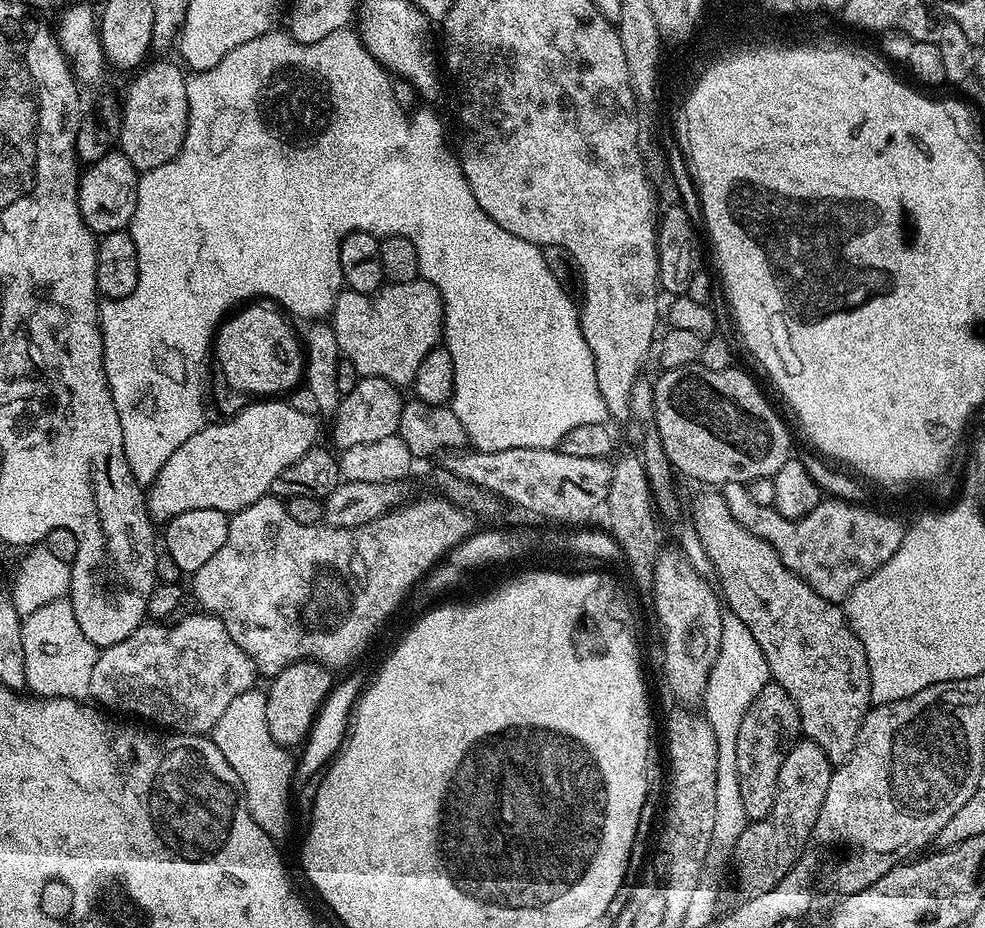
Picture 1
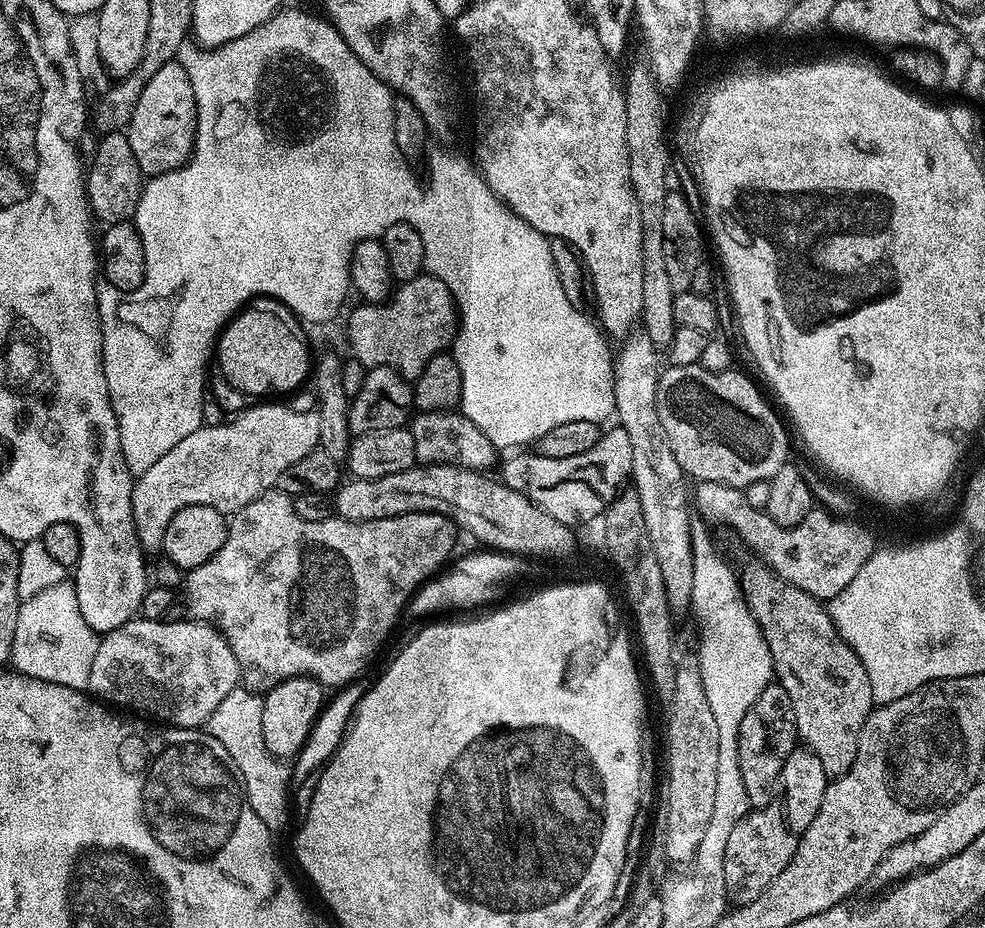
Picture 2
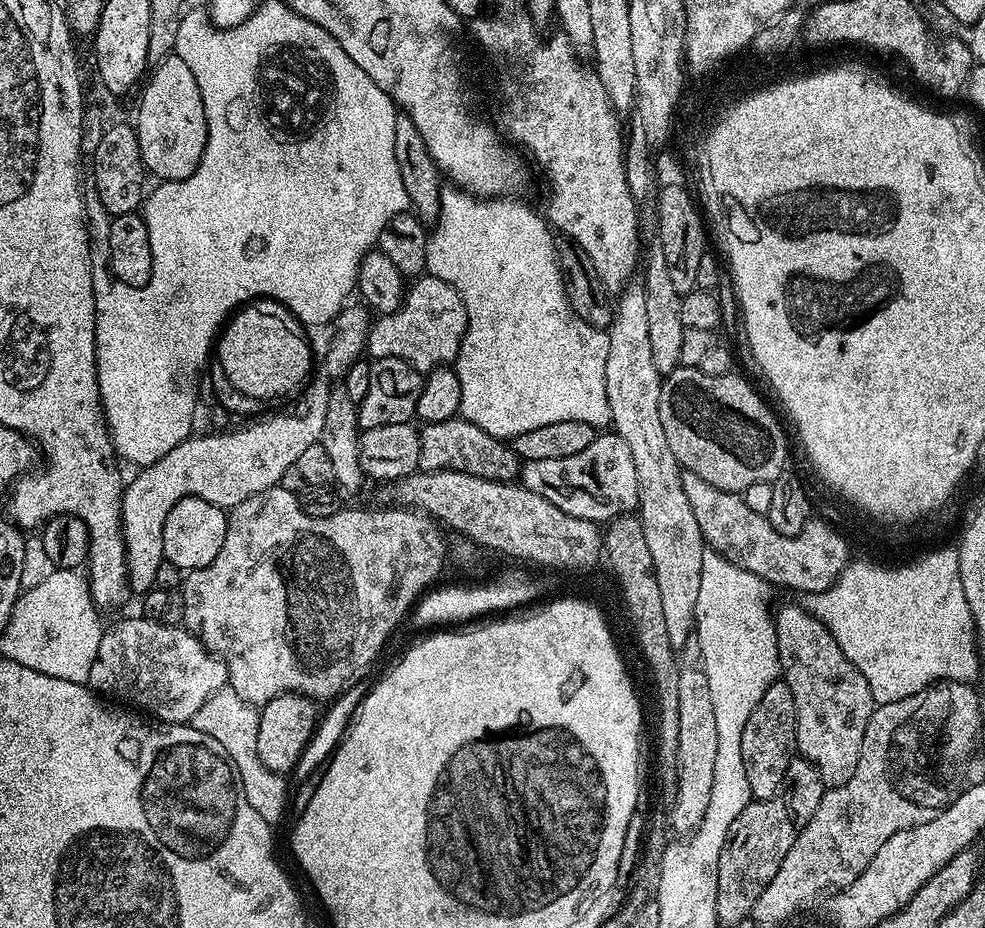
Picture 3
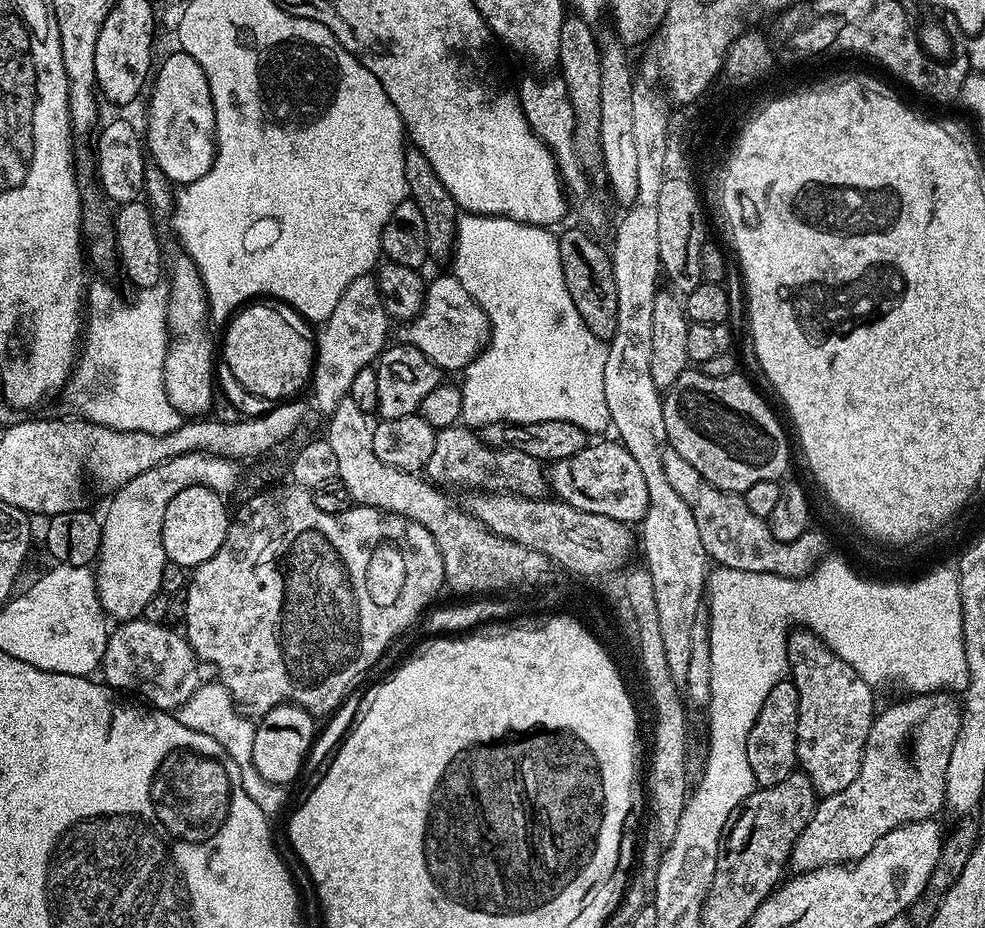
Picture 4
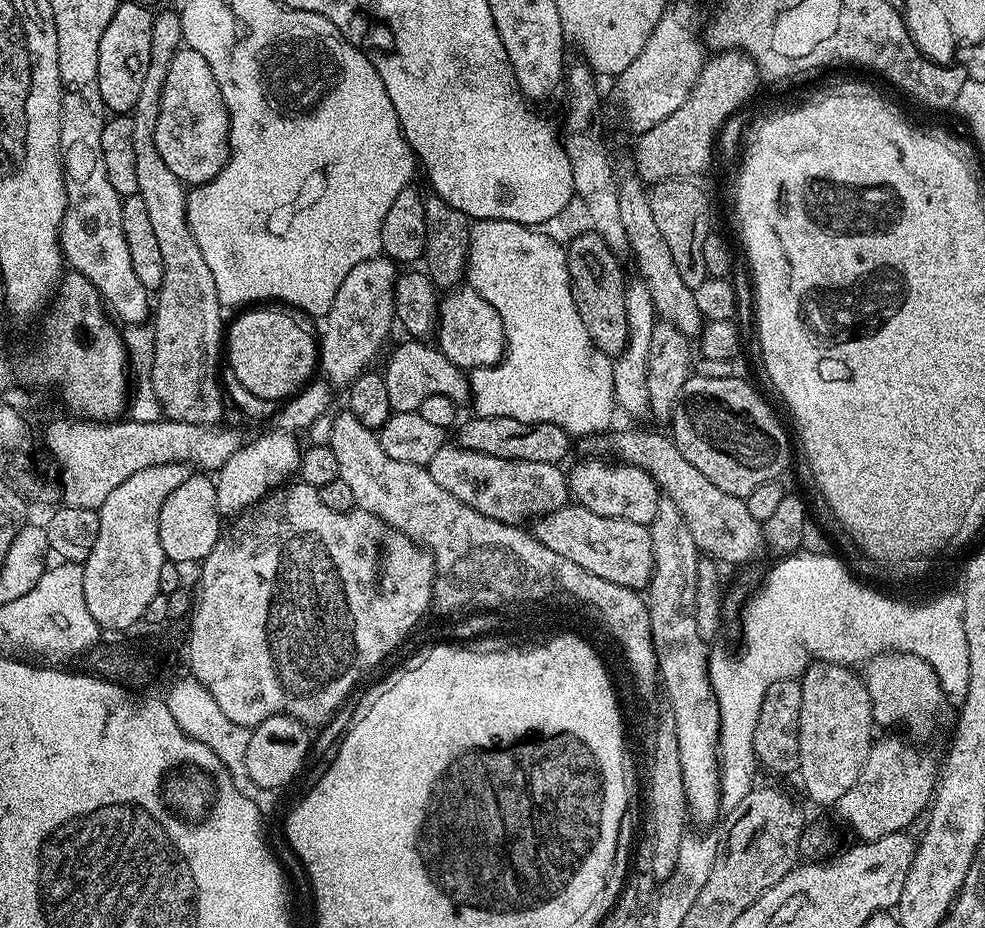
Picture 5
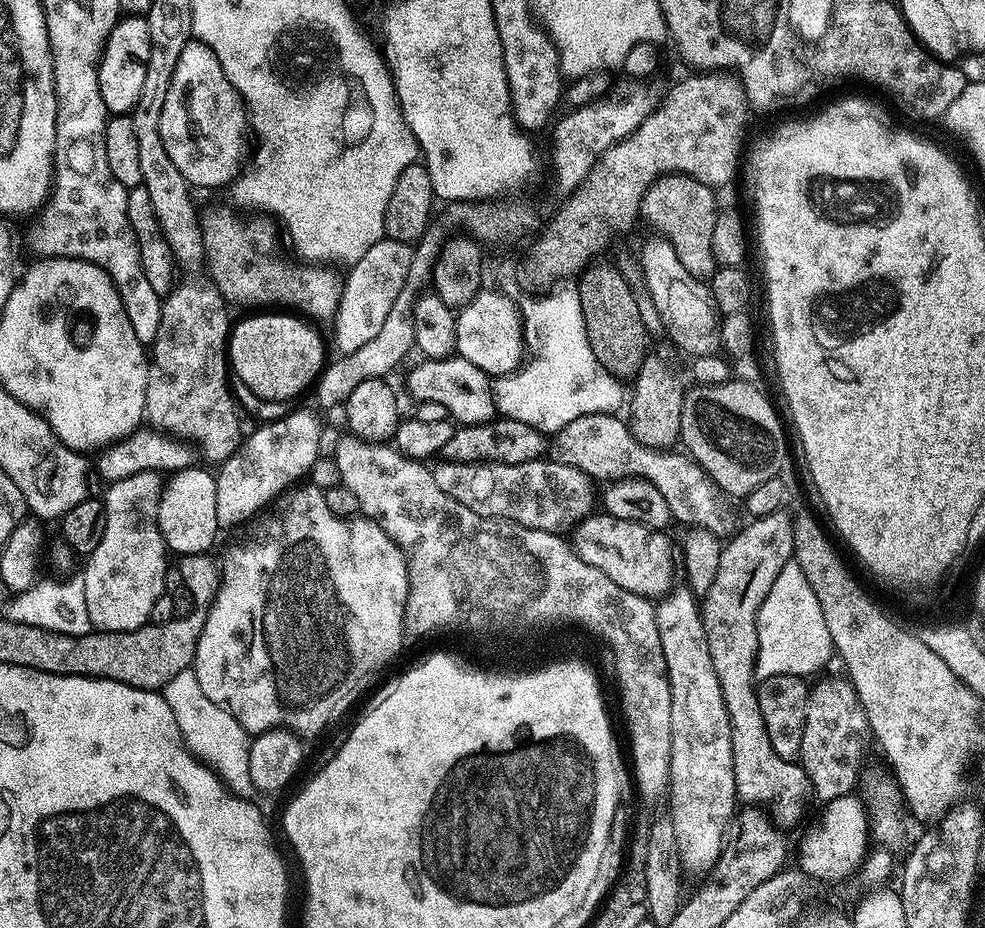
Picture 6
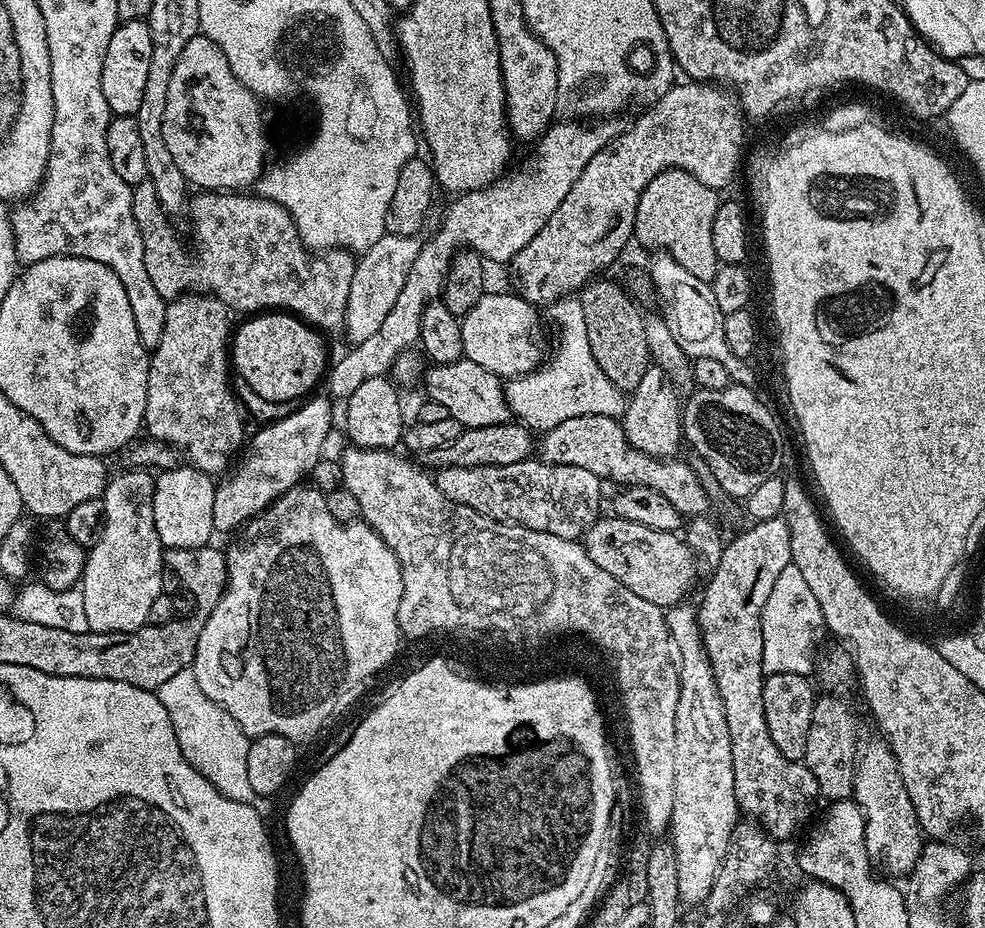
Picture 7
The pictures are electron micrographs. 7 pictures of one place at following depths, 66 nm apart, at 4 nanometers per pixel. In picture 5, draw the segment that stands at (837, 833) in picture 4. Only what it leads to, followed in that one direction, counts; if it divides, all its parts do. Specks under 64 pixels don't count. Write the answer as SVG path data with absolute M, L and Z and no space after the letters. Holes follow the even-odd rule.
M884 734L884 736L873 743L870 754L866 758L866 766L862 774L858 774L858 782L842 794L842 798L834 805L834 812L848 819L848 824L857 832L861 841L870 841L890 835L892 832L904 832L916 819L923 817L929 811L930 805L936 794L938 783L938 764L932 761L932 756L928 752L923 752L920 748L915 748L912 744L907 744L896 734Z

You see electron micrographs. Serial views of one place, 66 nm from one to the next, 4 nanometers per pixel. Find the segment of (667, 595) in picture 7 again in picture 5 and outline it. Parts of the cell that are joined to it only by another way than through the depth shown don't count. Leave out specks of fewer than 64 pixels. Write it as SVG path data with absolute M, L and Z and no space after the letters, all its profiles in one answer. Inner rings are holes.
M575 502L554 510L548 516L539 517L535 524L534 534L538 542L542 542L542 546L550 546L554 554L562 554L562 558L570 558L574 566L582 566L582 570L590 570L590 574L598 574L598 578L606 578L606 582L644 590L652 580L654 550L652 549L652 534L647 524L626 522L622 518L602 518L602 514L594 514Z

